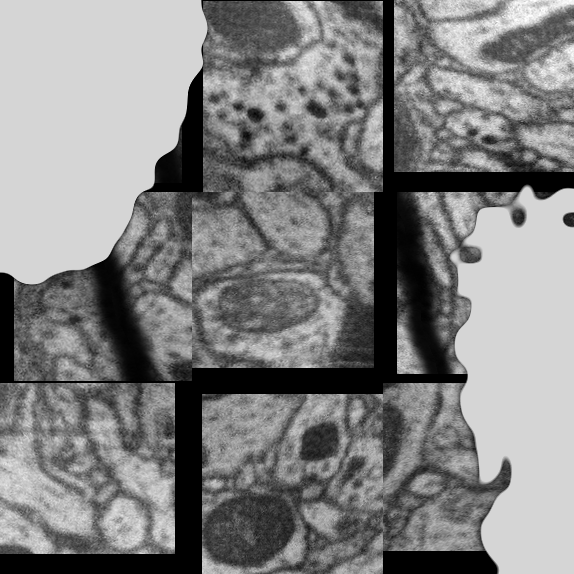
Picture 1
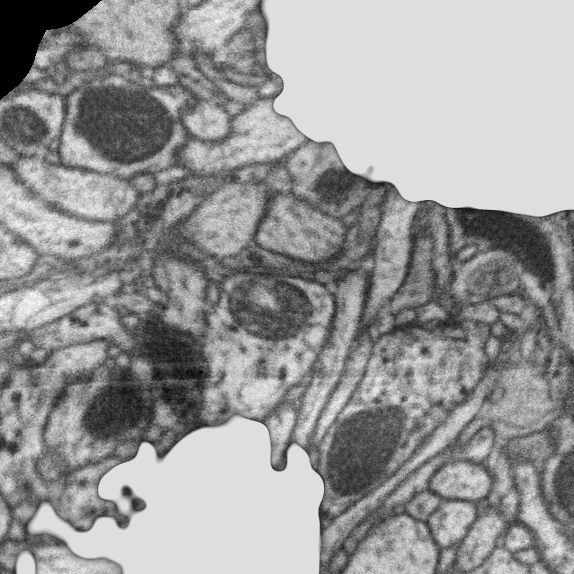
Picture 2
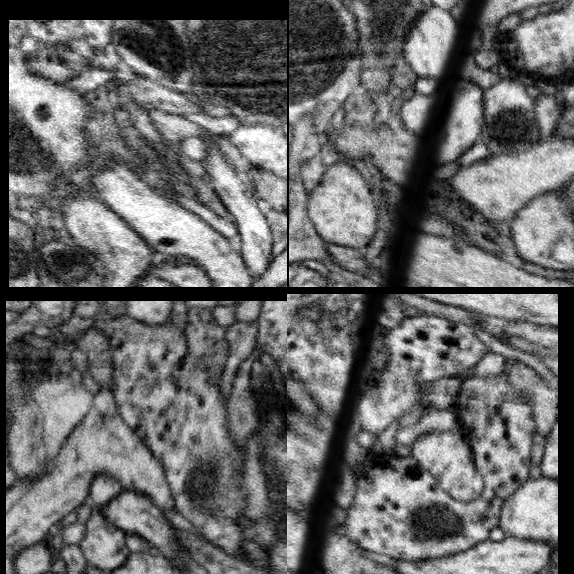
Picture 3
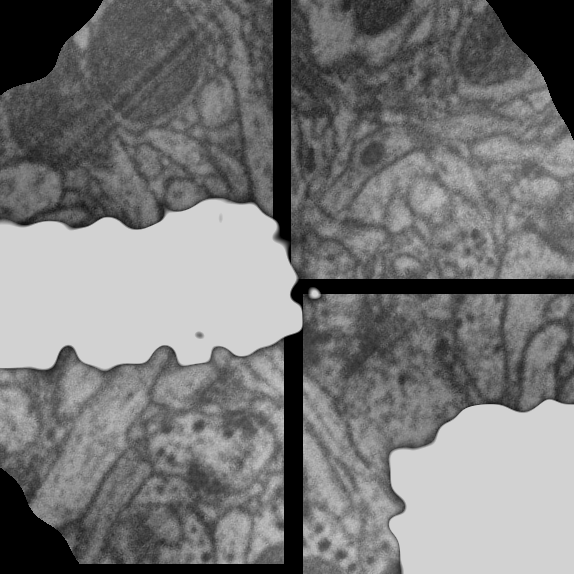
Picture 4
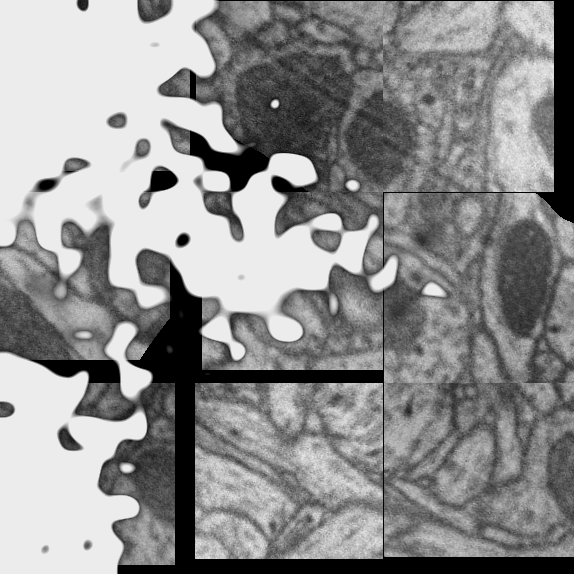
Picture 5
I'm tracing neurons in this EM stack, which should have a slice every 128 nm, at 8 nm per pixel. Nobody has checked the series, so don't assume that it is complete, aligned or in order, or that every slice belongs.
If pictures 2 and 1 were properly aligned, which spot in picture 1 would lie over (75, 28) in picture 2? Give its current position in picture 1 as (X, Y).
(304, 434)

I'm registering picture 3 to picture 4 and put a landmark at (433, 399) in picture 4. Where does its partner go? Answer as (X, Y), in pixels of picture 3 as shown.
(275, 482)

